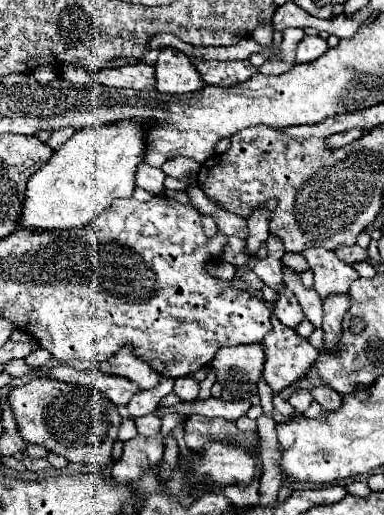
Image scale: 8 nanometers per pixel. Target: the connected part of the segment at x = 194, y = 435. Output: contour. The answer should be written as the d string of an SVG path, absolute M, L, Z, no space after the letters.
M189 416L185 422L185 444L191 450L203 450L209 440L233 442L247 448L253 448L257 442L255 432L241 432L235 422L225 418L207 418L205 416Z

